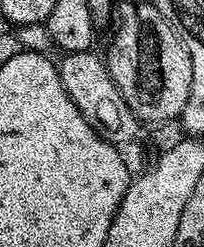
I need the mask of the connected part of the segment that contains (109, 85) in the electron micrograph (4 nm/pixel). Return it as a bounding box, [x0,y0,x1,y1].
[57,51,140,147]

